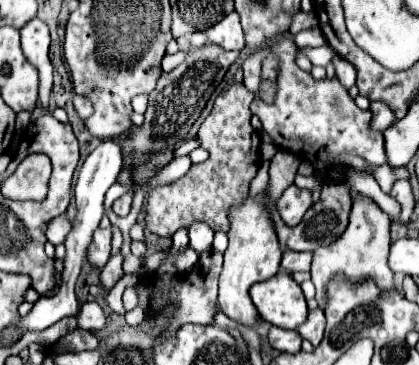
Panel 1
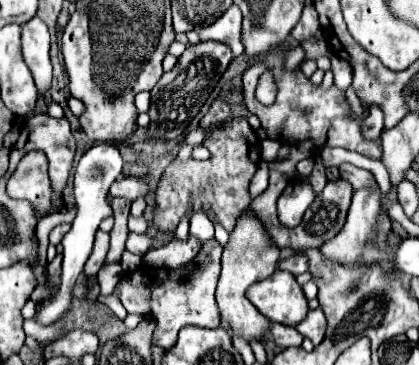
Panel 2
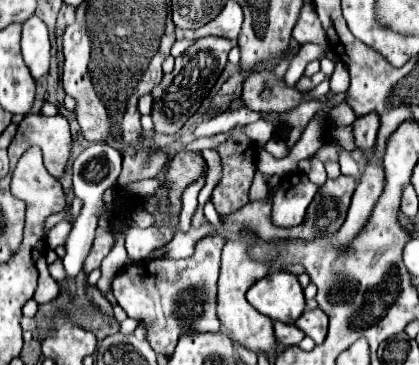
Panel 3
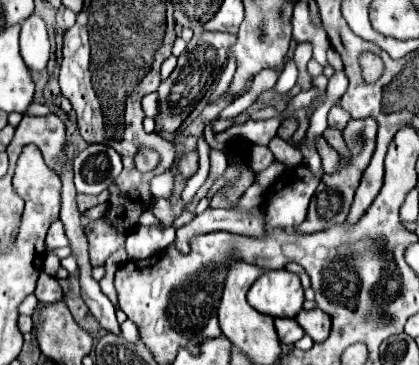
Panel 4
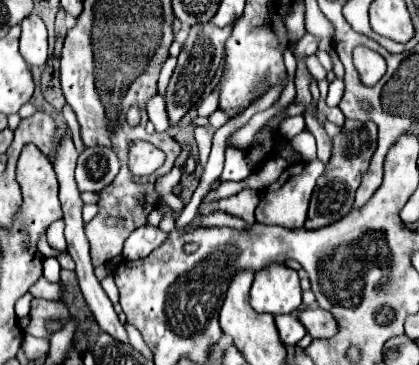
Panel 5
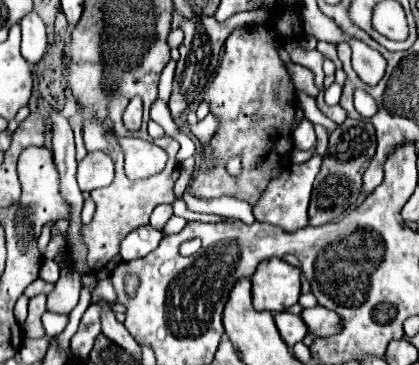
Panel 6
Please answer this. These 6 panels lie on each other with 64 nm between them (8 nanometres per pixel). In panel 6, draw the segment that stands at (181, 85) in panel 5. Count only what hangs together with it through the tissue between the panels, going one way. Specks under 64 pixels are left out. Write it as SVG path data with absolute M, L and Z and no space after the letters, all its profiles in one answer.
M250 10L250 12L240 12L232 18L228 18L226 22L216 22L216 18L194 18L194 20L184 20L182 22L182 30L184 30L184 42L180 46L180 60L178 60L178 66L176 66L176 76L174 76L174 82L172 82L172 96L168 100L168 108L172 112L172 118L176 120L186 108L190 102L196 100L196 96L206 88L206 82L212 80L214 72L216 72L216 66L218 66L218 58L220 58L220 50L226 42L226 38L232 34L232 30L236 26L248 26L260 18L264 18L266 12L256 12L256 10Z

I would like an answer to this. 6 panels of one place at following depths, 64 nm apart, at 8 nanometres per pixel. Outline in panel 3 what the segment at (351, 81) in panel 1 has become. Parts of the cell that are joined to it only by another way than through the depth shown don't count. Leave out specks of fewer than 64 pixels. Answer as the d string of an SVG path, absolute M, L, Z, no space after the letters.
M340 60L334 62L334 74L330 76L330 92L340 94L348 90L348 68L344 64L340 64Z

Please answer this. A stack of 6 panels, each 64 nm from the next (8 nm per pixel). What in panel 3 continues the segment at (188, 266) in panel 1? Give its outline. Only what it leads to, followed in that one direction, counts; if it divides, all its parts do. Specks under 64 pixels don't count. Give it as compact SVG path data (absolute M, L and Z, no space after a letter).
M206 224L202 228L190 228L186 234L184 232L176 232L174 238L166 244L166 248L160 248L158 252L152 252L150 258L188 258L192 256L194 248L196 248L196 242L201 238L208 236L208 234L214 234L214 226L212 224Z

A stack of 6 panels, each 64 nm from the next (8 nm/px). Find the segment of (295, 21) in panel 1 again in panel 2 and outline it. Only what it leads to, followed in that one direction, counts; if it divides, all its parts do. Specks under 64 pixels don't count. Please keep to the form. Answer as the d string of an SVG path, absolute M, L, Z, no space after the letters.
M306 6L302 11L302 18L300 18L297 25L292 29L291 36L296 38L298 42L304 38L312 38L312 36L322 36L322 28L316 16L314 6Z

